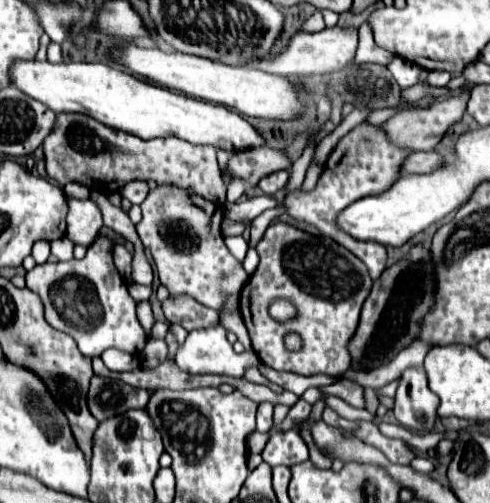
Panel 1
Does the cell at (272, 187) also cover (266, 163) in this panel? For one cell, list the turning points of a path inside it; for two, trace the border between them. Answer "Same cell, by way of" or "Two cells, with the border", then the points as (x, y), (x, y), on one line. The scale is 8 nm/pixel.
Two cells, with the border (258, 187), (259, 181), (263, 177), (266, 177), (271, 173), (275, 173), (275, 171), (280, 171), (281, 169), (288, 170)

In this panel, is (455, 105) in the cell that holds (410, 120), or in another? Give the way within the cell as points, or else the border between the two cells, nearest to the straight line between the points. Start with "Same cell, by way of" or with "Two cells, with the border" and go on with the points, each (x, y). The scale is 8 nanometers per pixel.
Same cell, by way of (428, 126), (443, 126)

